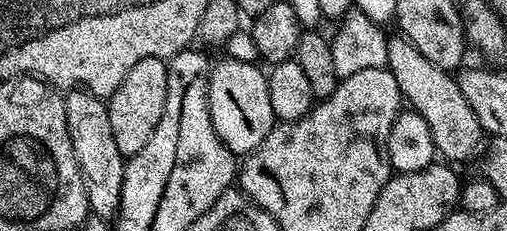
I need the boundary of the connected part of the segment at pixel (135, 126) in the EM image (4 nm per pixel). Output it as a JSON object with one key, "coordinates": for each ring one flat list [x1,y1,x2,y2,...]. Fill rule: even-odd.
{"coordinates":[[143,58,143,62,135,62,135,66,131,66,131,74,127,74,119,90,108,97,111,134,115,134,119,154,127,158,139,154,139,150,147,146,151,134,155,134,155,126,159,126,159,118,163,118,163,106,167,102,168,69,169,65,164,60]]}

